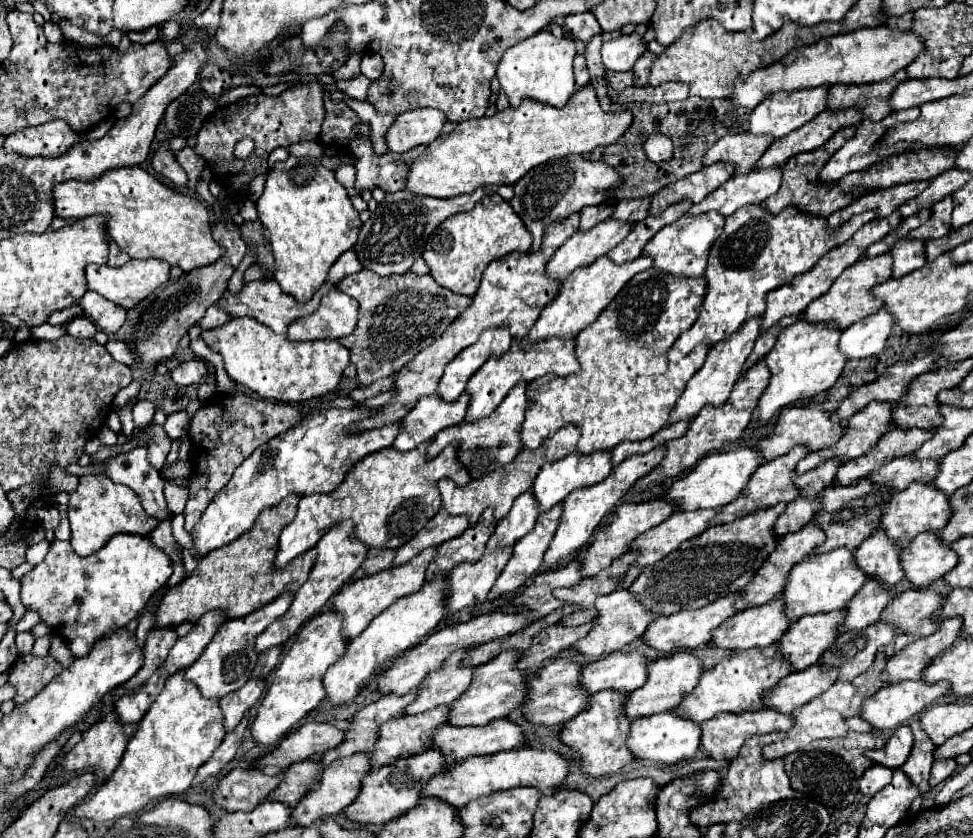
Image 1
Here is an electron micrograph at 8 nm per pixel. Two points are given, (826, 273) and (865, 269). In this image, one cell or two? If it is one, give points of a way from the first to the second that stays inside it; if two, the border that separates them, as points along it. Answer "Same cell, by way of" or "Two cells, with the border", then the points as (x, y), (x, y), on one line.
Two cells, with the border (816, 299), (827, 294), (832, 284), (840, 277), (840, 274), (843, 274), (844, 270), (847, 270), (852, 264), (859, 262), (861, 257), (863, 257)

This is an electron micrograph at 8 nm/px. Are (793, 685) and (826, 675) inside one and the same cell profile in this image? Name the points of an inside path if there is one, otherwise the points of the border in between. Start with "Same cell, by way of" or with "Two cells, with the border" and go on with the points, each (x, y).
Same cell, by way of (809, 678)

